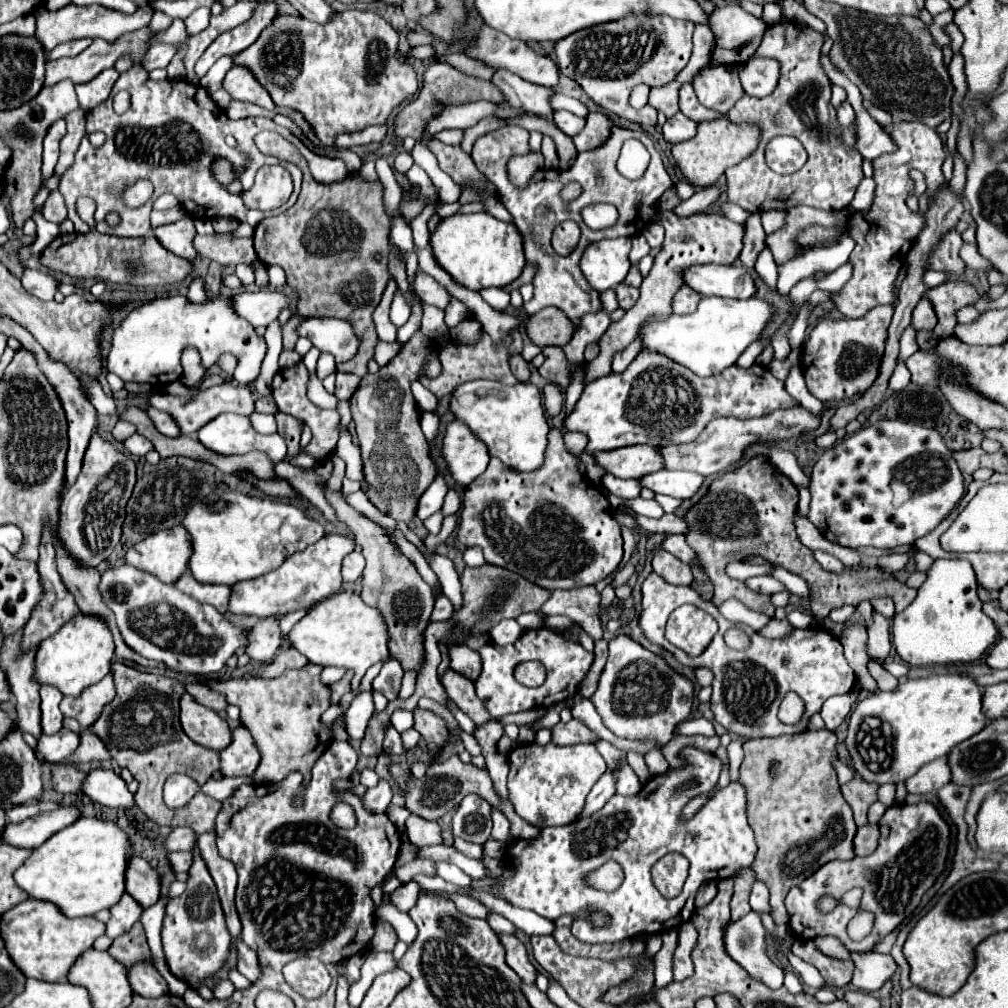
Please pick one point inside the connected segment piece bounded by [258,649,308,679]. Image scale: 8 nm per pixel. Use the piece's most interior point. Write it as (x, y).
(291, 659)

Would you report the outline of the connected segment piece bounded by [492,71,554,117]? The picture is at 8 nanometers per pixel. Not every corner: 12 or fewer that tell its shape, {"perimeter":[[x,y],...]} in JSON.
{"perimeter":[[510,71],[492,83],[512,107],[552,115],[552,89],[532,85]]}

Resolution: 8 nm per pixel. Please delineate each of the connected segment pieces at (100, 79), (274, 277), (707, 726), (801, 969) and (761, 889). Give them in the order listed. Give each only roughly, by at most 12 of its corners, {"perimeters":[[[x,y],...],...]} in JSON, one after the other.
{"perimeters":[[[110,67],[76,85],[84,111],[108,99],[120,73]],[[268,267],[270,287],[284,287],[284,271],[280,267]],[[686,719],[676,727],[680,735],[716,735],[706,719]],[[791,952],[787,958],[803,983],[823,983],[814,966]],[[754,883],[750,907],[768,913],[768,889],[764,883]]]}

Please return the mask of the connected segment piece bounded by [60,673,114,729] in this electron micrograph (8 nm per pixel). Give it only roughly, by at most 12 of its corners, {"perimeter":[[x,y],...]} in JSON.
{"perimeter":[[108,673],[80,697],[64,697],[60,711],[88,729],[112,699]]}

